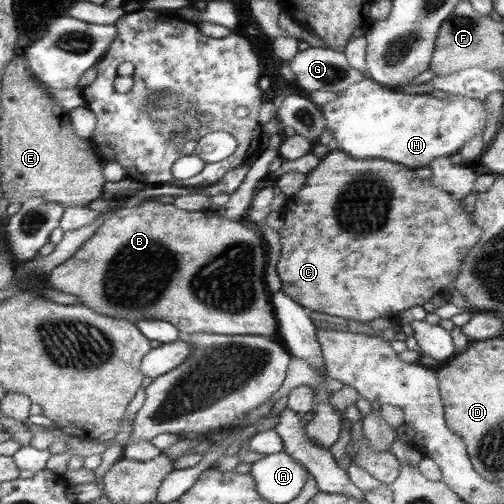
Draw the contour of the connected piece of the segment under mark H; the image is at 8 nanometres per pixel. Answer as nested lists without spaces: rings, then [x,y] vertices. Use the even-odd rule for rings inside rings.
[[[366,76],[341,91],[339,98],[322,108],[335,148],[357,160],[381,158],[416,169],[428,167],[437,157],[459,154],[465,142],[481,136],[487,120],[485,104],[479,99],[447,93],[445,100],[432,94],[402,94]]]

